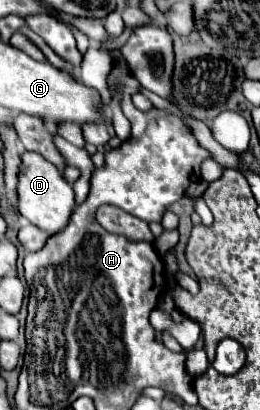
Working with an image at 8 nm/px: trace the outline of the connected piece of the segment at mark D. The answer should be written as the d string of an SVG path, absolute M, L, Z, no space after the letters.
M24 153L22 163L20 163L20 173L18 173L18 211L24 219L34 223L38 229L44 229L48 235L60 233L66 225L68 219L76 207L74 203L74 191L68 185L68 181L62 177L60 169L48 163L42 155L36 153Z

